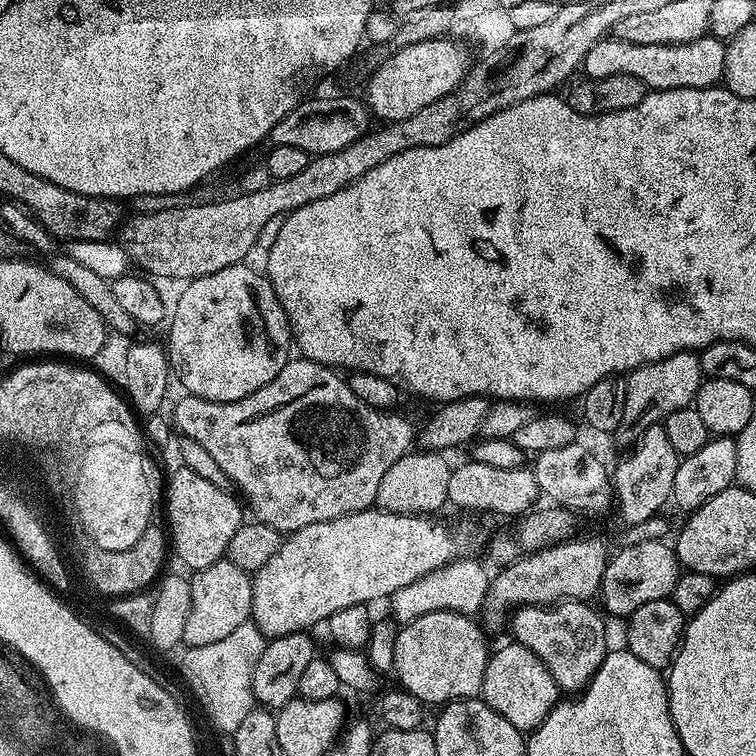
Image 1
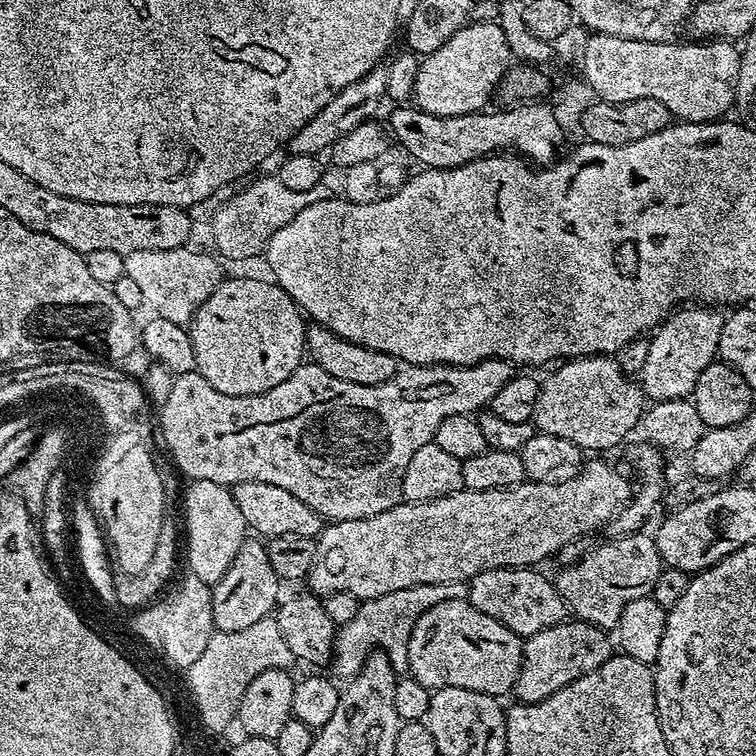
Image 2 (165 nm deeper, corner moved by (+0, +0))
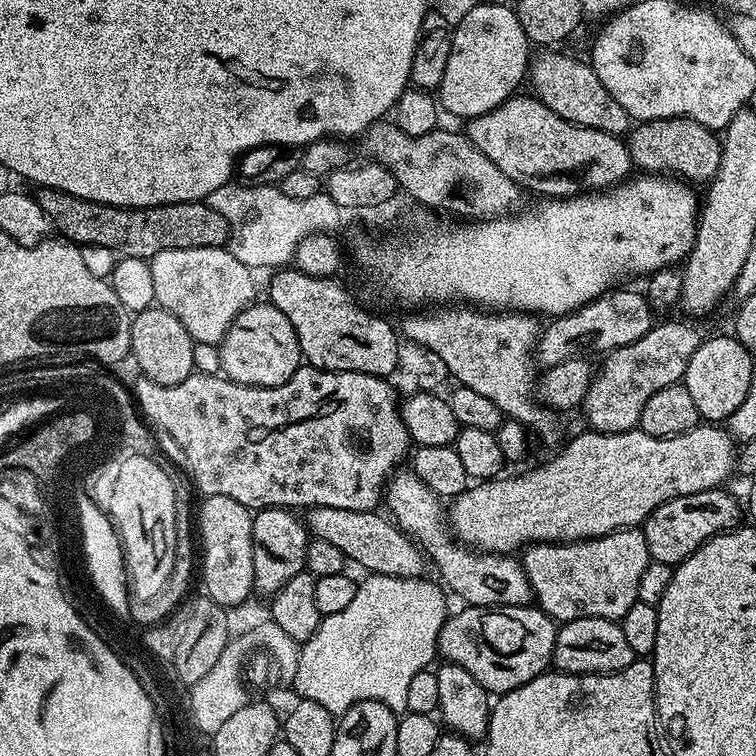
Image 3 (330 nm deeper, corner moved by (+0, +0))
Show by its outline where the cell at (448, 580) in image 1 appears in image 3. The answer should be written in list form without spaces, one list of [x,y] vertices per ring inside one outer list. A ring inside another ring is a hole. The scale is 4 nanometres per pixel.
[[[371,574],[363,578],[364,581],[361,579],[357,583],[353,600],[339,614],[323,617],[316,633],[299,645],[298,670],[290,682],[291,687],[296,687],[297,697],[318,702],[318,706],[326,706],[326,710],[330,710],[337,718],[343,716],[347,708],[363,700],[373,700],[391,712],[403,713],[410,681],[414,674],[425,671],[432,659],[437,659],[440,631],[450,615],[449,597],[435,579]]]

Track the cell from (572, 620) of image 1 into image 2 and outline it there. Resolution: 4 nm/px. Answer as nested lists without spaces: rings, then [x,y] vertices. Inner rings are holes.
[[[535,567],[527,568],[495,568],[473,576],[467,581],[467,600],[482,614],[490,614],[498,622],[502,622],[515,636],[527,638],[538,634],[538,630],[553,628],[566,619],[564,599],[558,594],[555,583],[548,580]]]

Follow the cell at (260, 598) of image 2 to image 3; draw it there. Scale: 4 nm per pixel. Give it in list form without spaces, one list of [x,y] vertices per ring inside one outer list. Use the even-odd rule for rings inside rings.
[[[262,508],[252,518],[252,557],[254,558],[253,589],[265,598],[275,596],[294,574],[305,571],[306,550],[310,533],[307,523],[287,508]]]

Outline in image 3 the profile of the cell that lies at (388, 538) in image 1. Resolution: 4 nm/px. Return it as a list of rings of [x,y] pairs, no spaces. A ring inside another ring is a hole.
[[[712,422],[701,423],[686,434],[670,438],[654,438],[639,430],[583,431],[553,460],[521,476],[505,475],[503,478],[473,483],[461,496],[455,497],[451,501],[452,508],[450,504],[450,527],[456,539],[469,549],[485,554],[516,554],[529,544],[593,540],[596,536],[605,536],[620,528],[643,525],[654,509],[670,502],[675,496],[689,496],[720,488],[723,480],[736,468],[738,448],[733,437]]]

